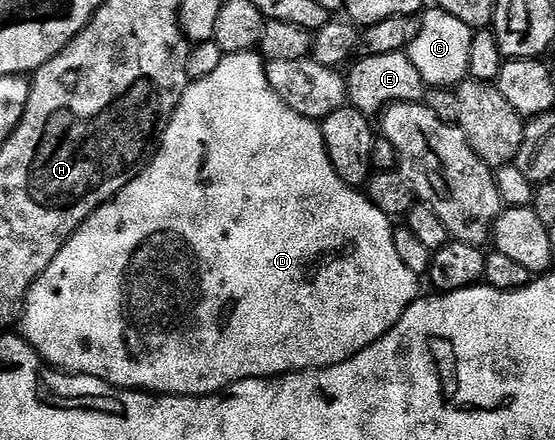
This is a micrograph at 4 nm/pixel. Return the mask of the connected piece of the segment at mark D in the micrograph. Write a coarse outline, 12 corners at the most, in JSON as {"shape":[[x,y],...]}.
{"shape":[[259,52],[28,288],[169,397],[325,369],[421,282]]}

